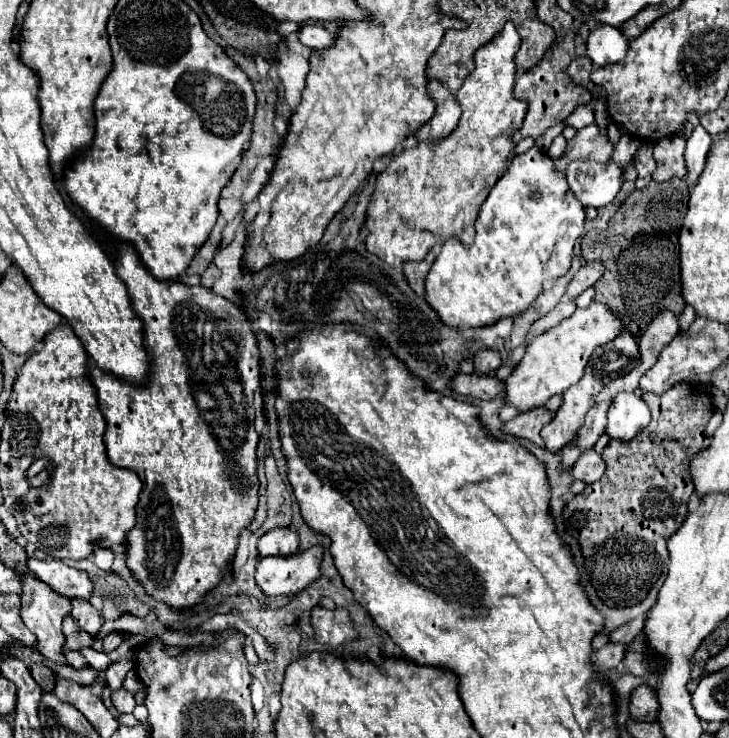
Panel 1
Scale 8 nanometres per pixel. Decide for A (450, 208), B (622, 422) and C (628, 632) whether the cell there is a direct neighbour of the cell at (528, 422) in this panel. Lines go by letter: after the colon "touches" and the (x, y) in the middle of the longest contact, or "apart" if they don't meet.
A: apart
B: apart
C: apart

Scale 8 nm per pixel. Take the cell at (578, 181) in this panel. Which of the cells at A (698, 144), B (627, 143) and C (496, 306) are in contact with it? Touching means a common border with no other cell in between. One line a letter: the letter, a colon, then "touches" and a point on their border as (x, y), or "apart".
A: apart
B: touches (617, 164)
C: touches (573, 192)

